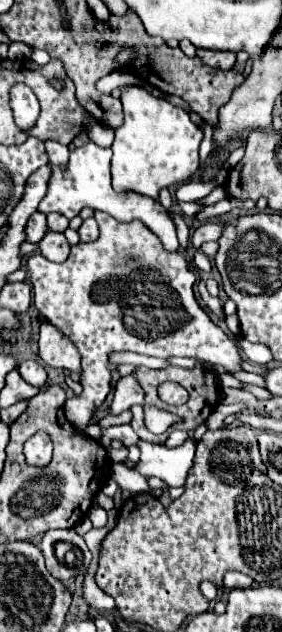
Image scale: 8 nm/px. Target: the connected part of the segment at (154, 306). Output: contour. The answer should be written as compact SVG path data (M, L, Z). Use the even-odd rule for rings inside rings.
M95 211L95 221L99 223L99 229L101 229L101 235L97 241L91 241L91 243L77 243L71 247L71 255L65 263L51 263L47 261L41 253L35 253L33 257L27 259L27 271L31 275L31 285L33 285L33 301L35 301L35 307L39 309L39 313L45 315L45 319L55 325L59 331L63 331L79 349L81 353L81 395L73 397L73 399L67 399L65 403L65 415L67 419L73 423L73 427L77 429L85 429L95 413L95 409L105 401L107 393L111 391L111 367L109 367L109 355L111 353L117 353L117 351L133 351L133 353L141 353L141 355L153 355L153 357L193 357L193 359L199 359L199 361L205 361L205 363L213 363L213 365L225 365L227 369L241 369L239 361L239 347L211 321L211 317L201 309L201 305L195 301L195 295L193 295L193 283L195 283L195 275L193 271L189 269L185 257L181 253L169 253L161 243L159 243L159 237L153 235L145 225L139 220L133 220L128 223L122 223L115 220L111 215L107 213L101 213L101 211Z

